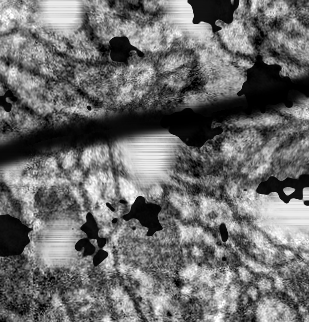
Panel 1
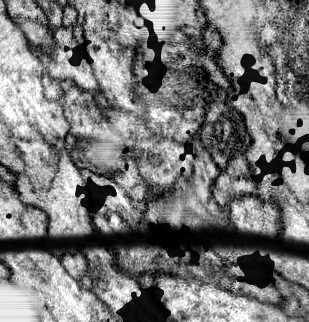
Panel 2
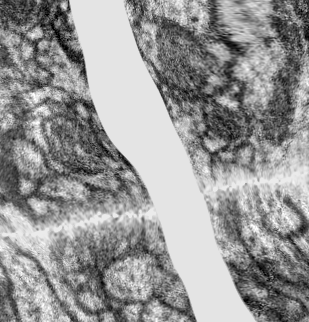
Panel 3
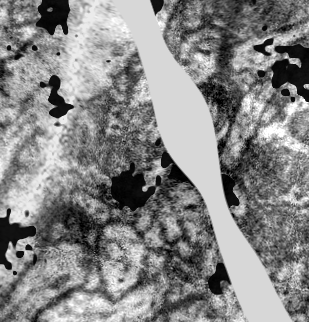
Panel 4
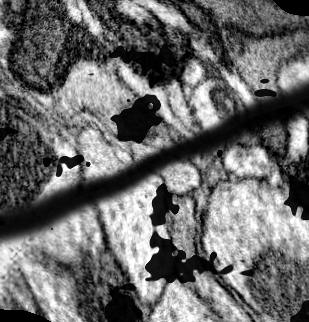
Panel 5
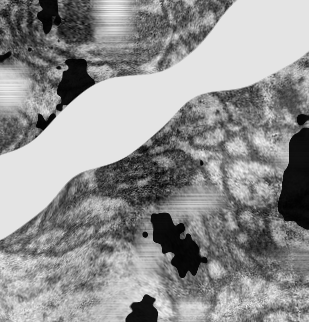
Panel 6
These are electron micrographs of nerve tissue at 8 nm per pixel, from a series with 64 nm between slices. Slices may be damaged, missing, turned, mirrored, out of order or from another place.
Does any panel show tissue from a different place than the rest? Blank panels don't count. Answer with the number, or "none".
5

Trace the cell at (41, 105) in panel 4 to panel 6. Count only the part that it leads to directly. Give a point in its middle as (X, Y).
(90, 287)

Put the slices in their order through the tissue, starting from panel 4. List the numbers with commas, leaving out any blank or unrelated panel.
4, 6, 1, 3, 2

